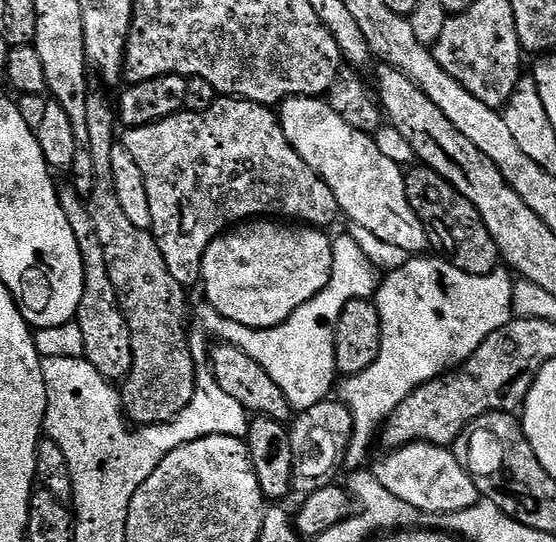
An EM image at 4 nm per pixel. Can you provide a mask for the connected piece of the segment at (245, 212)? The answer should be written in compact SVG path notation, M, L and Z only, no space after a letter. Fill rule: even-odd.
M224 97L215 101L208 109L181 111L175 113L173 117L167 117L137 129L124 129L122 144L126 147L126 151L130 151L130 155L134 155L134 163L138 163L142 171L142 179L146 179L146 195L150 199L150 219L152 220L150 232L156 238L158 247L162 251L162 259L166 259L166 267L170 267L170 275L174 275L174 279L178 279L178 283L185 287L191 287L195 281L197 284L201 280L200 268L204 262L206 247L210 247L214 238L219 237L221 233L237 223L244 223L249 219L287 219L289 222L309 227L329 227L328 225L335 223L336 217L341 216L338 199L334 199L334 191L330 191L330 187L326 187L326 183L320 176L305 163L302 155L298 155L298 151L290 147L277 114L267 105L259 105L253 101L234 97Z

